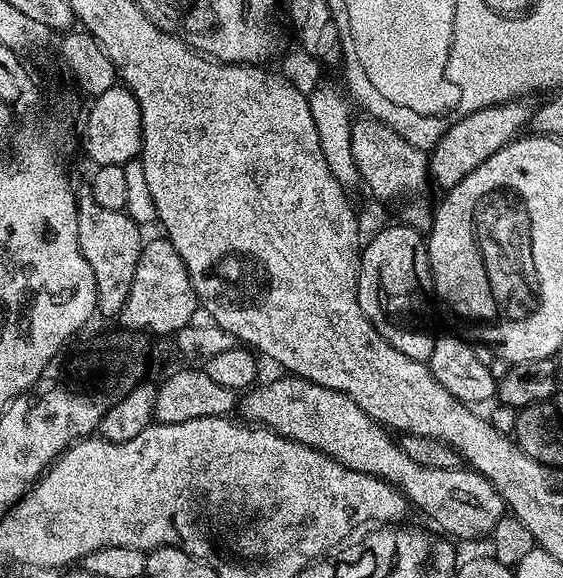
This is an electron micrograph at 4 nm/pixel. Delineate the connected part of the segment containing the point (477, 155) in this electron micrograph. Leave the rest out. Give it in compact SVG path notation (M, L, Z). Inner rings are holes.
M522 102L497 104L496 106L478 110L464 118L453 121L446 133L435 142L429 153L430 175L433 183L438 183L442 190L456 186L456 182L463 180L476 166L488 162L492 154L499 152L506 144L515 139L517 132L528 122L528 108Z

